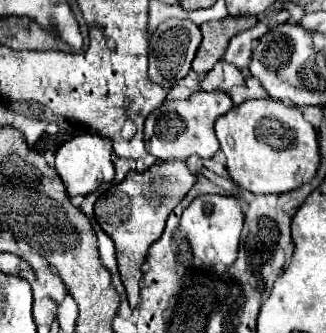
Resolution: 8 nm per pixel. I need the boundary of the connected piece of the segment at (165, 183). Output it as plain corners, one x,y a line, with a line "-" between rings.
157,161
143,173
129,171
121,183
111,185
109,191
97,199
95,219
115,243
117,267
131,309
135,309
139,303
139,281
143,277
141,265
147,257
147,249
161,237
169,213
179,205
195,181
197,177
187,169
185,161

